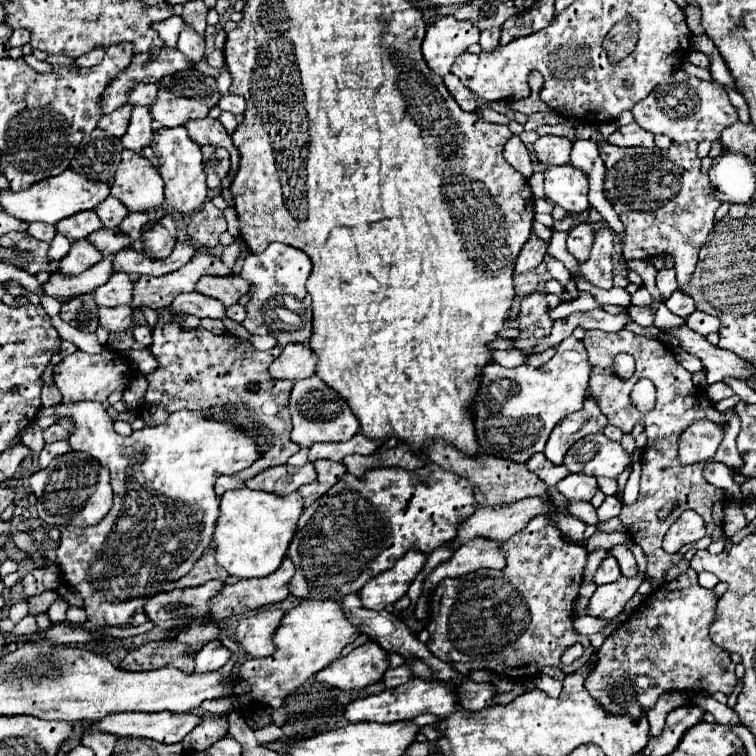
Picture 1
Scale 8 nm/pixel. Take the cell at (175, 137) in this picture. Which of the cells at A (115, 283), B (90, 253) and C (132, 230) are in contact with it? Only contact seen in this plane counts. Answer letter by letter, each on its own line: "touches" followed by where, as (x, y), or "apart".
A: apart
B: apart
C: apart

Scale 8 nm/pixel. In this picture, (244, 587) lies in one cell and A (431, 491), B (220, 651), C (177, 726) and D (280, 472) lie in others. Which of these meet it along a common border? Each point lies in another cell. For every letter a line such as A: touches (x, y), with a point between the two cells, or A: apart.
A: touches (293, 573)
B: apart
C: apart
D: apart

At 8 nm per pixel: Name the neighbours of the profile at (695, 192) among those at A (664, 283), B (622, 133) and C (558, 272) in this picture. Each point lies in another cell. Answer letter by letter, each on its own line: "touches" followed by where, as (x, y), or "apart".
A: touches (675, 277)
B: touches (629, 146)
C: apart

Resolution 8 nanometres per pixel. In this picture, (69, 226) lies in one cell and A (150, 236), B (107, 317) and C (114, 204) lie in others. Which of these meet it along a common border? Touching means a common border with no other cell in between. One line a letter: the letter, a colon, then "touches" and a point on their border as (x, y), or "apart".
A: apart
B: apart
C: touches (98, 218)

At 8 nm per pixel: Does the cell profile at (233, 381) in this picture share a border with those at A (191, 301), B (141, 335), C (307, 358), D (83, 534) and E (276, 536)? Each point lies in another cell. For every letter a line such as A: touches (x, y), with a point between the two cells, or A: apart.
A: touches (172, 310)
B: touches (151, 337)
C: touches (276, 378)
D: touches (209, 417)
E: touches (232, 489)

